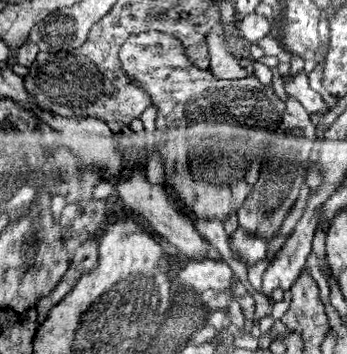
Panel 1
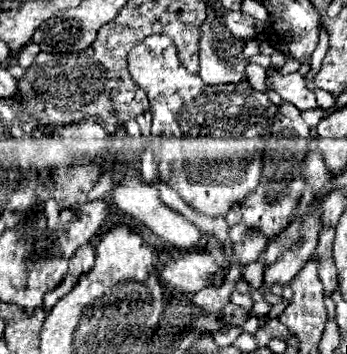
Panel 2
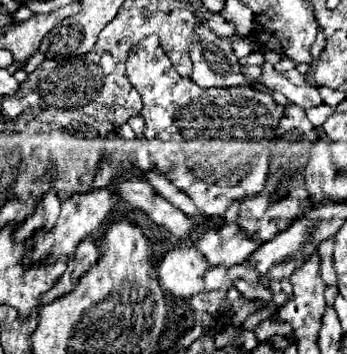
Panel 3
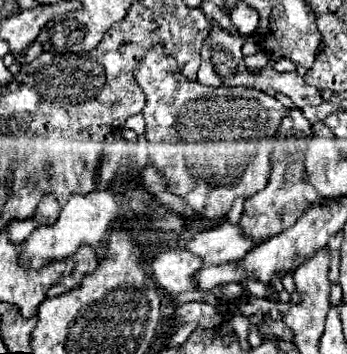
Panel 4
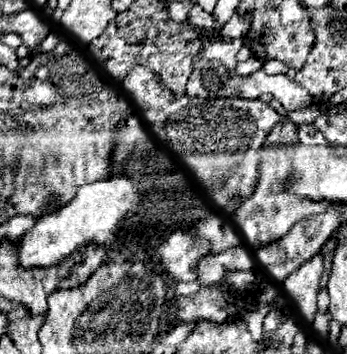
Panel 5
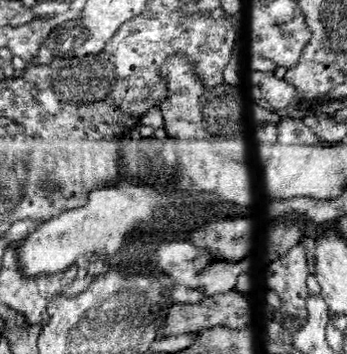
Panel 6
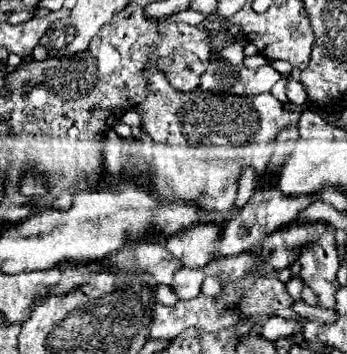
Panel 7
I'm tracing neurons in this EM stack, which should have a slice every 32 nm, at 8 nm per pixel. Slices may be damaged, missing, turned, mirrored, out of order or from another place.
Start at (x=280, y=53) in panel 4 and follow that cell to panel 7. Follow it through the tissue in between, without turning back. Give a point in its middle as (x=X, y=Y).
(x=285, y=34)

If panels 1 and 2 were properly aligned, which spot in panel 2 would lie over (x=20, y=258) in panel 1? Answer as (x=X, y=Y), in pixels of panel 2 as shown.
(x=22, y=257)

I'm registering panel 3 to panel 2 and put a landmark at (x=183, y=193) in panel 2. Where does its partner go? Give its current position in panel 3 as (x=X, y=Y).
(x=183, y=189)

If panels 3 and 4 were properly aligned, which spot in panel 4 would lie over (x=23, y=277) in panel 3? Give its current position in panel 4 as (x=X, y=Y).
(x=25, y=274)

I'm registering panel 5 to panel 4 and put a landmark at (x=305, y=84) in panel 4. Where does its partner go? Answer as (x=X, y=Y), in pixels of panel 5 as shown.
(x=297, y=86)

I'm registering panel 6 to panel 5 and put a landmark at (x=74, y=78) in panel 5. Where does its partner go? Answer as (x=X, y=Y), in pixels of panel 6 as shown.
(x=74, y=90)

